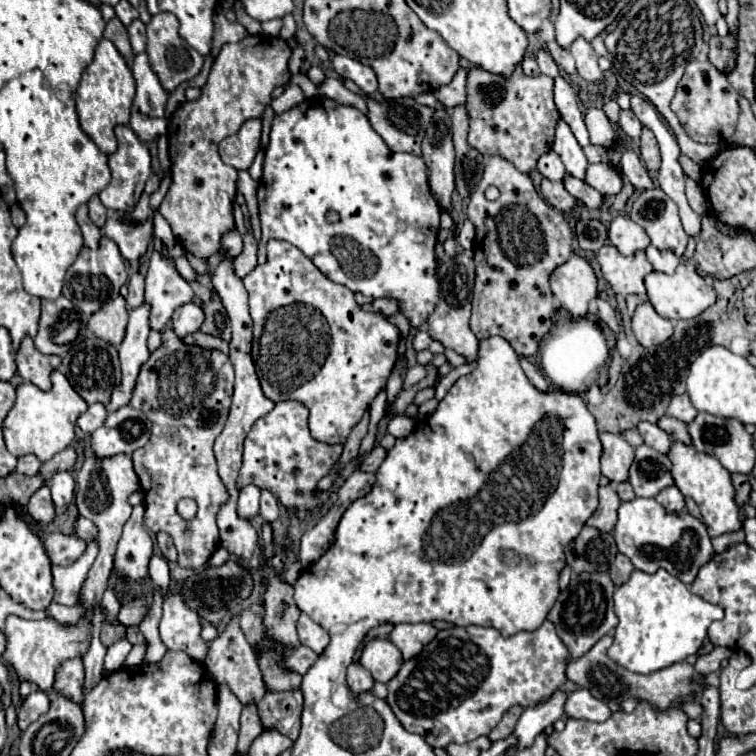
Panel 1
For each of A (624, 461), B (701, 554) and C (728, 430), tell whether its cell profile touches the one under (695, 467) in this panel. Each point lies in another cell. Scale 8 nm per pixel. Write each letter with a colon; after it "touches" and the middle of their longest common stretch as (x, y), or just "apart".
A: apart
B: touches (702, 522)
C: touches (712, 456)

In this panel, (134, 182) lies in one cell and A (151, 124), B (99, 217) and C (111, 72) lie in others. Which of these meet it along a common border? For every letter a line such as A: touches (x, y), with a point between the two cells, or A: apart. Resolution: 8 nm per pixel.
A: touches (136, 134)
B: touches (102, 202)
C: touches (115, 136)

